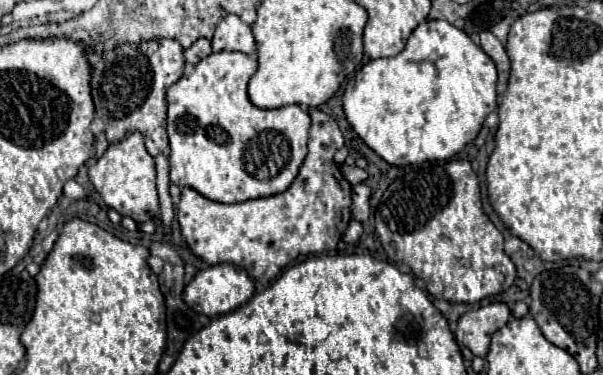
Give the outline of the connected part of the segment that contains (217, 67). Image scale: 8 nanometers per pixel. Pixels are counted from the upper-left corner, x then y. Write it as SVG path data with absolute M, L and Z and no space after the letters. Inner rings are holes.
M219 51L201 59L177 83L167 89L167 135L171 153L171 183L177 187L191 187L203 197L217 203L239 203L257 197L283 193L299 173L307 155L307 137L311 119L299 105L279 109L259 109L249 101L247 83L257 71L257 61L239 51Z

